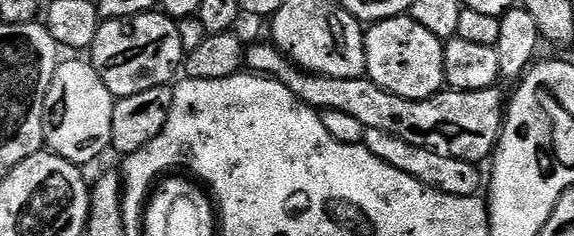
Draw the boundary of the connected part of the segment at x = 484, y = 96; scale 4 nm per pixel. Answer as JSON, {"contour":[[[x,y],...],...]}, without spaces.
{"contour":[[[250,44],[245,50],[245,65],[252,72],[262,77],[272,77],[283,87],[287,87],[303,103],[307,103],[315,110],[330,109],[331,111],[344,111],[354,119],[359,119],[363,127],[375,131],[387,131],[387,135],[395,135],[395,139],[403,139],[403,143],[411,143],[411,147],[423,147],[423,151],[435,151],[435,155],[447,155],[451,159],[463,159],[474,163],[488,162],[493,156],[493,150],[497,147],[497,141],[501,137],[501,126],[507,112],[507,97],[500,93],[500,88],[480,89],[479,91],[459,91],[449,89],[428,97],[422,101],[400,97],[394,93],[388,93],[383,87],[370,81],[368,76],[355,79],[335,79],[324,77],[318,73],[308,73],[294,65],[276,45]]]}

